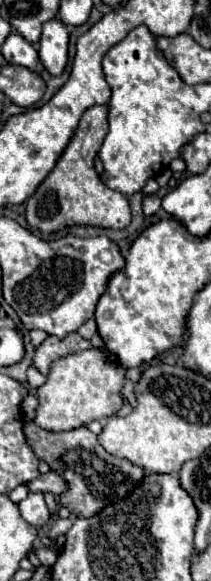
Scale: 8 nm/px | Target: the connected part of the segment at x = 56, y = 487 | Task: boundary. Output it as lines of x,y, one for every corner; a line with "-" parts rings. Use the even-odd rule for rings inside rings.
50,471
50,473
40,475
38,479
30,481
28,489
30,491
44,491
44,493
48,491
48,493
54,493
54,495
62,495
64,491
68,491
68,483
64,483
64,479
60,479
60,475

